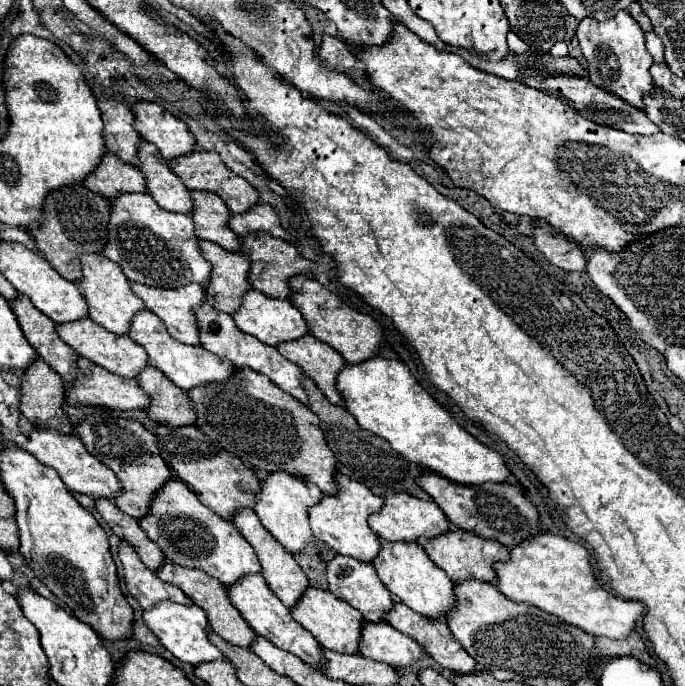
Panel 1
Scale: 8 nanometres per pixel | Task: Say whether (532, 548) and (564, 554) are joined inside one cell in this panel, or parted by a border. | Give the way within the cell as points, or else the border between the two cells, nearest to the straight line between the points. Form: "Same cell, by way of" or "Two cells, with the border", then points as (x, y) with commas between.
Same cell, by way of (553, 555)

